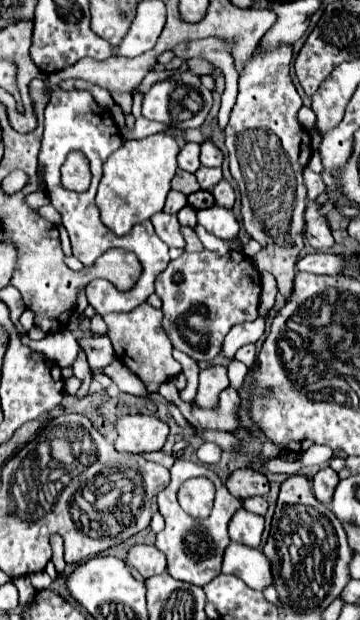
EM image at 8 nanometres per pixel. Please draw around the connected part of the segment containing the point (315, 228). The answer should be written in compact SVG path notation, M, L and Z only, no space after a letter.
M311 201L307 211L305 211L305 221L307 221L307 231L305 237L313 249L329 249L333 247L333 235L327 225L327 219L317 213L317 203Z

